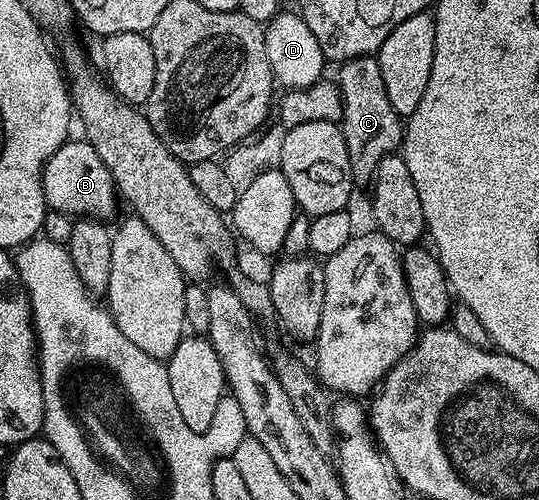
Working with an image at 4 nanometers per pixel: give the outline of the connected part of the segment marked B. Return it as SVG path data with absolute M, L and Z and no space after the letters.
M79 141L64 142L58 148L58 152L54 152L54 156L50 156L50 160L44 162L42 188L47 209L69 216L109 220L108 218L116 214L116 202L118 203L116 182L110 176L106 164L102 164L102 156L94 152L88 141Z

